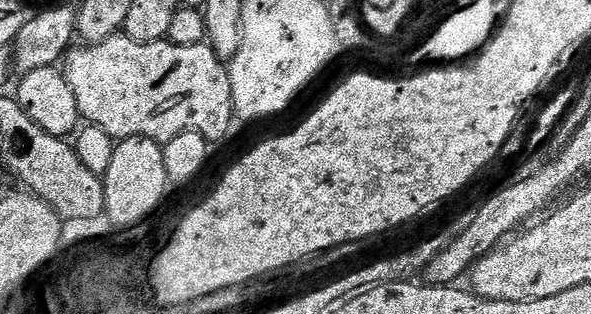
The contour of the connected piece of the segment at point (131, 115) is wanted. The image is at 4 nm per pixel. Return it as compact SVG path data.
M121 32L81 47L81 50L69 49L62 69L85 123L101 126L117 140L149 138L163 144L174 140L174 136L198 132L209 143L216 144L219 138L227 136L234 123L232 85L225 61L217 57L211 46L204 42L193 46L175 46L167 40L139 42L130 40Z

